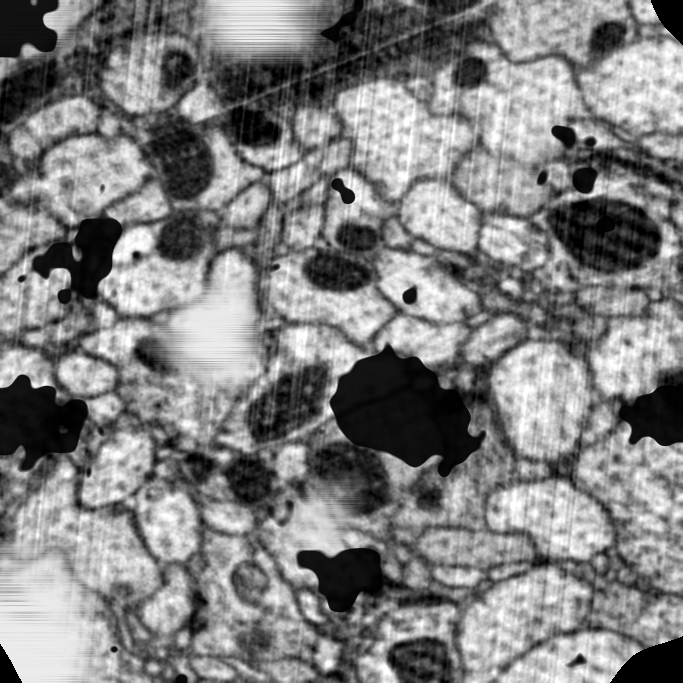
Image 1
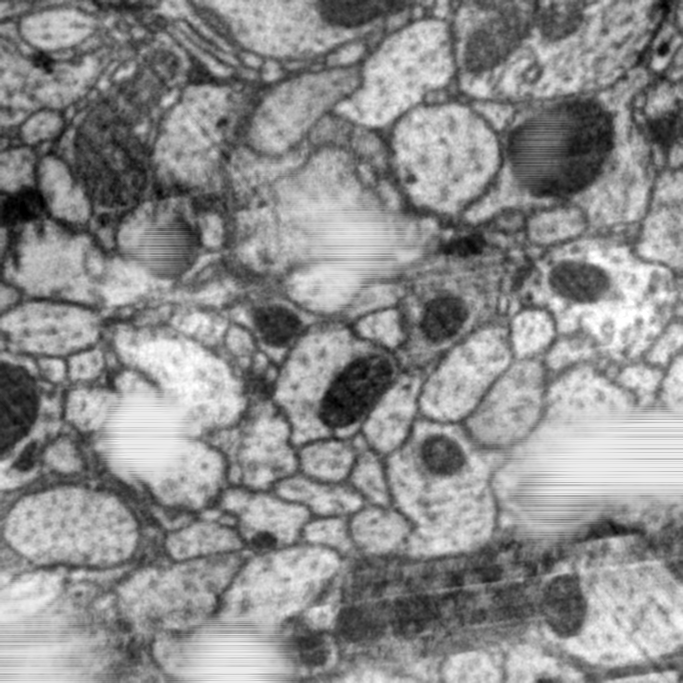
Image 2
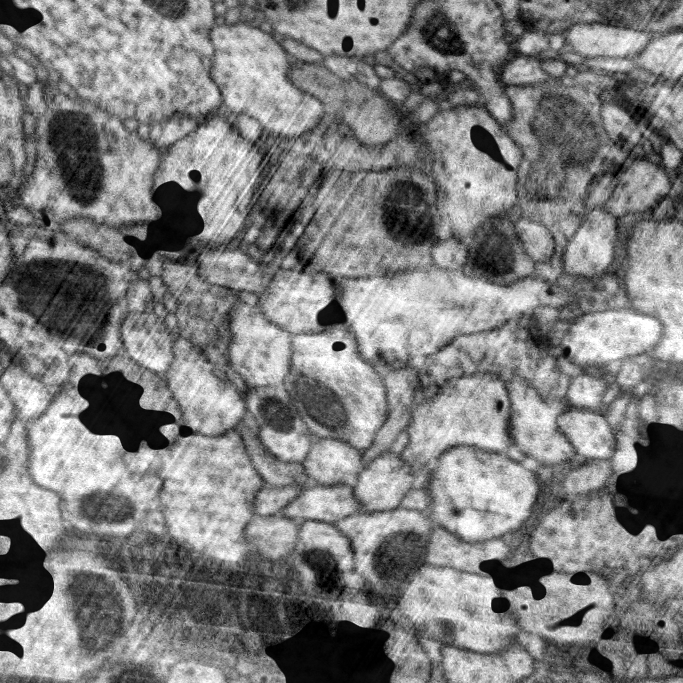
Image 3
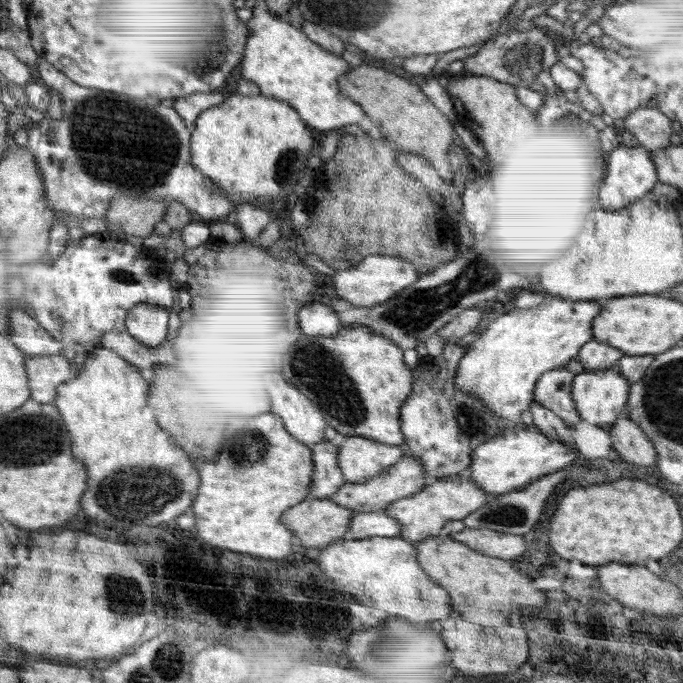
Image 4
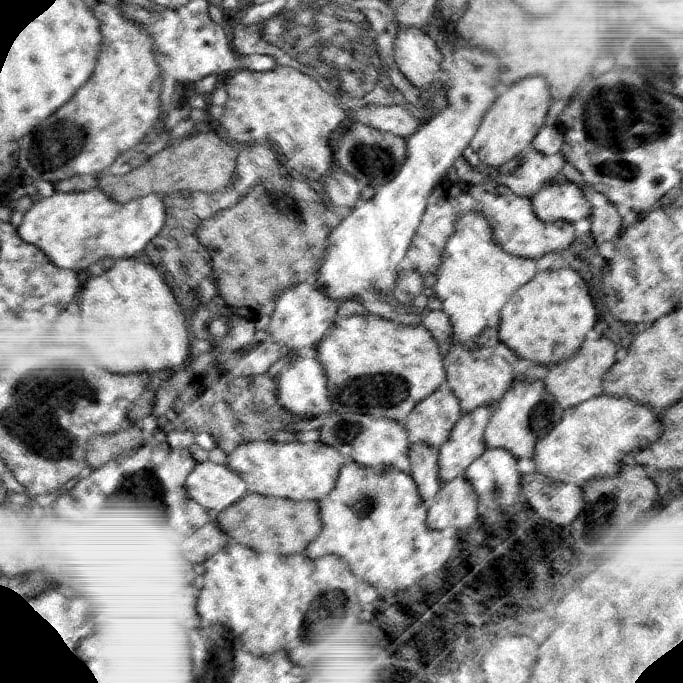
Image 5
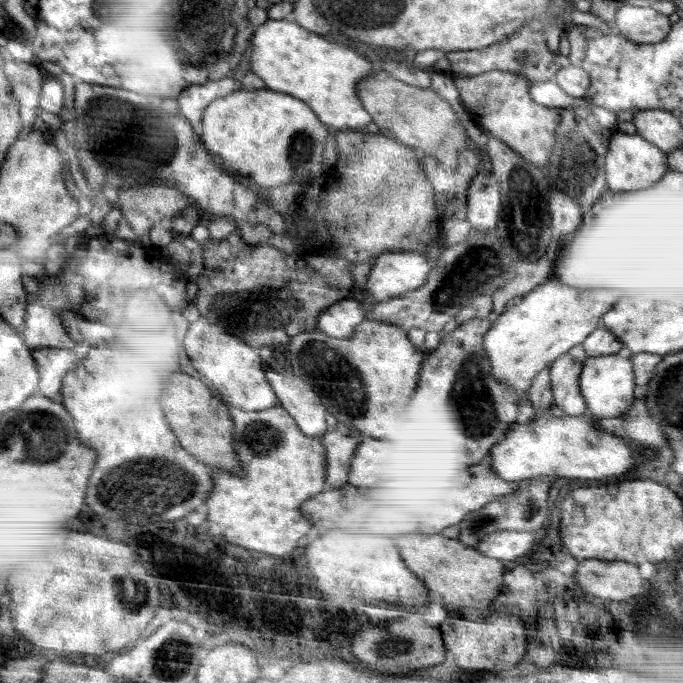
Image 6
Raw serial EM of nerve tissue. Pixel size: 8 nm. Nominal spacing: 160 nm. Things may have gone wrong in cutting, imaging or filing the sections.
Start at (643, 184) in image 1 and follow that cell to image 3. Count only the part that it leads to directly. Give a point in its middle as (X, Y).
(62, 298)

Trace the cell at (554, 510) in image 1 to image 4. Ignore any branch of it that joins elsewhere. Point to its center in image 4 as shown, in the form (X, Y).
(285, 63)

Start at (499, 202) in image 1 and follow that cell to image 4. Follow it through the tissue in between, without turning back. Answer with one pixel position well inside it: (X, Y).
(190, 416)

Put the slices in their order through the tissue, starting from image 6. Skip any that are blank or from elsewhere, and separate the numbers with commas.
6, 4, 2, 5, 3, 1

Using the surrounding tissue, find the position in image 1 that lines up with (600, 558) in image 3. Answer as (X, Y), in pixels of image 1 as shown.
(10, 282)

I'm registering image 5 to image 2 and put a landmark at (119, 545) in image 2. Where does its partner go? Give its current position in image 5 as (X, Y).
(640, 302)

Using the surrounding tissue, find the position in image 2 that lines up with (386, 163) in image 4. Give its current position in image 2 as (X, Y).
(296, 163)

